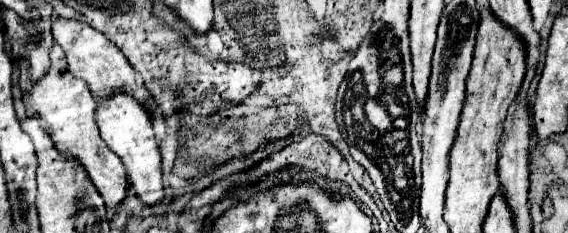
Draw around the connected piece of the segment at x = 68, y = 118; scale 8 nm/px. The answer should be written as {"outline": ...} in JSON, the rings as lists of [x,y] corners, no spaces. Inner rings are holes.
{"outline":[[[57,44],[50,49],[48,71],[34,85],[31,85],[28,69],[28,64],[20,61],[20,89],[28,117],[44,119],[44,129],[52,137],[56,149],[66,157],[76,159],[86,169],[90,181],[100,191],[106,209],[110,213],[118,213],[122,201],[126,199],[130,181],[120,157],[114,155],[100,139],[100,131],[96,125],[96,103],[88,91],[88,85],[82,79],[76,79],[72,73],[68,73],[65,55]]]}

